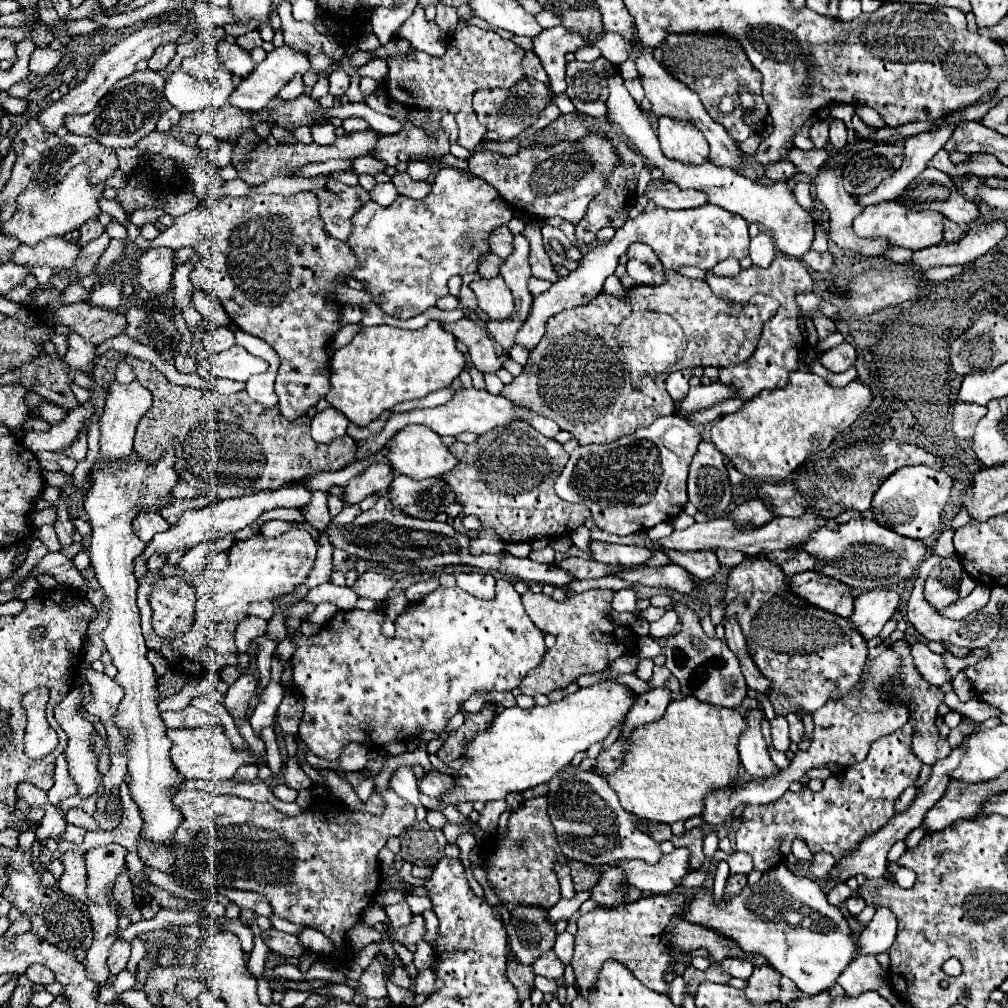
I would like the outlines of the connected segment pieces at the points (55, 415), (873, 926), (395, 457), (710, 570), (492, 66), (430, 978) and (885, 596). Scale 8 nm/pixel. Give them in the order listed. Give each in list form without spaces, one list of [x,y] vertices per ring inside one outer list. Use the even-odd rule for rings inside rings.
[[[50,402],[40,404],[38,412],[42,414],[42,418],[44,418],[48,424],[58,424],[58,422],[64,420],[64,416],[66,416],[66,410],[62,410],[60,406],[54,406],[54,404],[50,404]]]
[[[878,908],[872,922],[860,934],[860,954],[876,954],[888,950],[896,938],[896,916],[888,908]]]
[[[410,424],[408,428],[402,428],[396,434],[396,438],[390,442],[388,462],[398,474],[406,474],[406,476],[420,480],[420,478],[442,476],[442,474],[450,472],[458,464],[458,458],[450,452],[450,448],[442,442],[442,438],[436,432],[432,432],[430,428],[426,428],[422,424]]]
[[[666,550],[664,554],[670,558],[672,564],[682,566],[684,570],[692,572],[696,578],[710,578],[718,570],[718,560],[714,552],[688,552],[688,550]]]
[[[460,22],[456,32],[448,38],[448,48],[442,58],[434,58],[418,50],[412,50],[406,56],[388,58],[390,74],[384,86],[388,98],[412,108],[428,108],[432,112],[430,122],[424,126],[426,132],[440,128],[440,112],[454,112],[458,122],[458,144],[474,152],[484,138],[484,126],[476,120],[472,110],[472,94],[480,88],[510,88],[520,80],[520,76],[524,76],[520,66],[522,54],[524,50],[512,40],[504,40],[492,30]]]
[[[430,968],[422,970],[420,976],[418,976],[418,982],[416,982],[416,993],[423,993],[425,995],[430,995],[432,990],[434,990],[434,982],[436,982],[436,976]]]
[[[892,590],[862,592],[856,598],[854,614],[850,616],[850,620],[866,640],[872,640],[882,632],[884,624],[890,620],[898,602],[900,602],[900,596]]]

